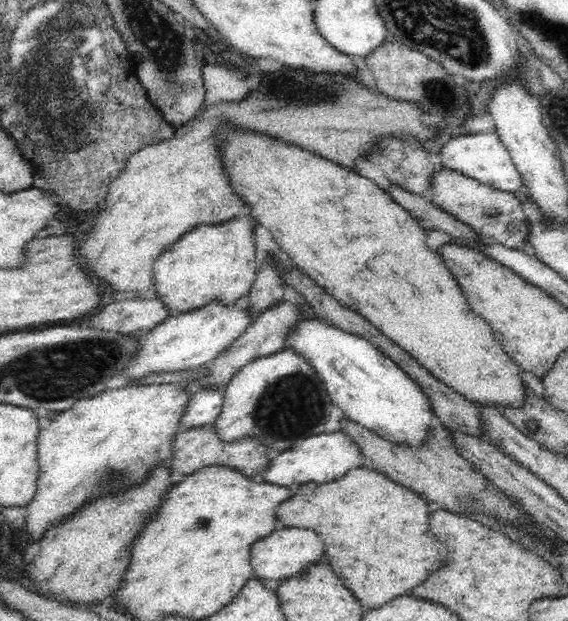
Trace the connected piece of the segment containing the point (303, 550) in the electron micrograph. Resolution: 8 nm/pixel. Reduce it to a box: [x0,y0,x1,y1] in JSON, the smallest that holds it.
[251,527,324,581]

